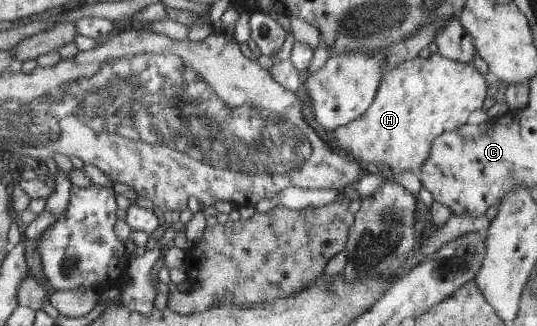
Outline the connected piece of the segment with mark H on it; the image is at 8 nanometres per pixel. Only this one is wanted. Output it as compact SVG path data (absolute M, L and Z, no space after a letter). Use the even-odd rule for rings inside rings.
M438 53L430 54L427 58L417 56L385 71L376 101L371 104L368 111L350 124L333 131L336 146L343 148L349 156L361 161L369 170L374 170L383 162L389 164L395 171L409 169L420 174L425 160L428 159L433 140L443 132L451 131L459 126L463 127L469 113L479 109L481 103L486 101L485 93L487 93L487 83L483 75L475 71L472 63L453 61L441 57Z

